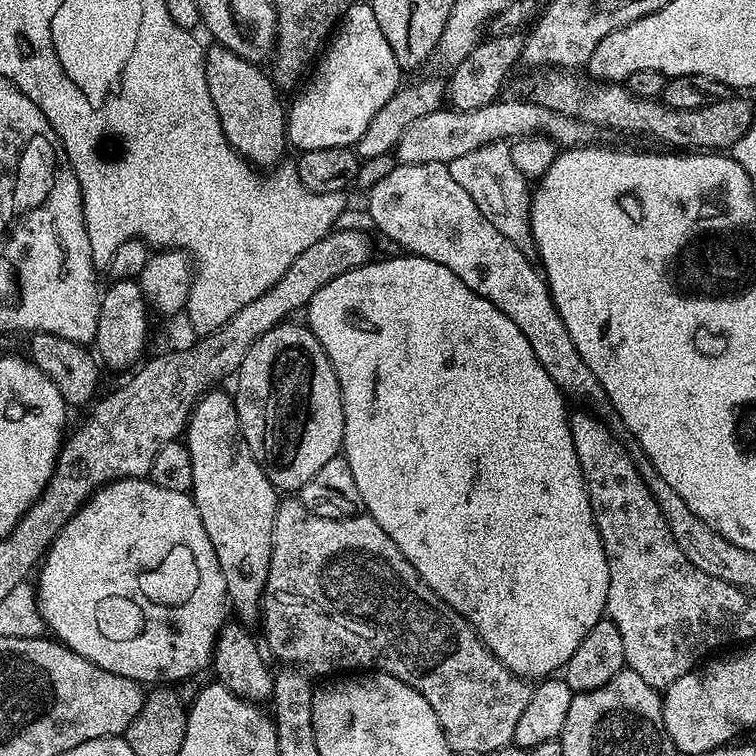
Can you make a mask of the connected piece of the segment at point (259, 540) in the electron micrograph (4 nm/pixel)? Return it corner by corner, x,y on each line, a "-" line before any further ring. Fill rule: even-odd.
209,390
196,401
192,415
188,417
186,443
190,462
194,466
194,482
191,497
198,506
202,526
208,528
210,542
218,554
222,574
226,578
226,590
230,594
230,608
238,615
239,623
252,626
257,623
258,609
264,599
264,574
270,564
272,553
272,517
274,515
274,489
264,478
264,468
250,455
248,444
240,433
238,410
231,399
224,400
220,390

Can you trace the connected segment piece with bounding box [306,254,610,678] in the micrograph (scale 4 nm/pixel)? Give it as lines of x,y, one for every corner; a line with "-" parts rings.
411,254
400,255
402,256
396,256
393,260
379,260
379,258
376,258
367,264
363,264
361,268
355,268
346,274
338,274
338,278
334,278
326,286
322,286
322,290
318,290
318,294
314,294
314,298
306,309
306,315
308,315
308,320
306,319
307,327
311,328
312,333
318,338
318,342
322,342
322,346
334,366
336,377
340,383
340,393
344,403
344,447
342,455
348,461
350,471
354,473
354,482
358,482
358,494
362,494
362,502
367,515
372,516
374,522
378,522
378,526
382,526
382,530
386,530
386,534
390,534
390,538
394,538
398,550
402,550
402,554
406,554
406,558
412,563
414,570
418,570
418,574
426,582
426,586
430,586
430,590
437,592
458,614
465,616
469,624
476,629
480,641
515,676
525,678
533,678
532,676
536,676
535,678
551,677
563,669
564,665
568,663
570,654
574,654
574,650
578,650
582,638
586,638
586,634
590,634
592,627
605,615
608,607
608,583
610,582
604,543
596,529
596,519
592,513
590,498
588,497
588,485
584,482
582,466
578,462
578,454
574,450
570,411
568,412
567,406
564,405
564,400
566,401
565,393
561,392
554,378
550,378
550,374
546,372
538,358
535,357
534,350
531,348
530,342
527,341
526,334
494,302
483,297
482,294
476,293
470,286
466,286
462,279
454,274
454,271
447,269
446,266
440,265
436,261
432,261
430,257

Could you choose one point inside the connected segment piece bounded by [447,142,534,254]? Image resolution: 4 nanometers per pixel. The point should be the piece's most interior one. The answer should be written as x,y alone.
489,175

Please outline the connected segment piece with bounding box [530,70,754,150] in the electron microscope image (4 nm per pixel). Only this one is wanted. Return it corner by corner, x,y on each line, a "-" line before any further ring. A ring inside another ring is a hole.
546,70
532,84
530,98
567,116
574,116
597,128
618,128
624,132
641,132
644,136
653,136
668,144
674,144
680,150
728,150
746,134
754,122
752,104
743,100
743,95
729,94
724,100
713,104
703,104
701,108
680,110
671,108
663,99
642,98
636,96
623,83
597,80
591,74
580,70

